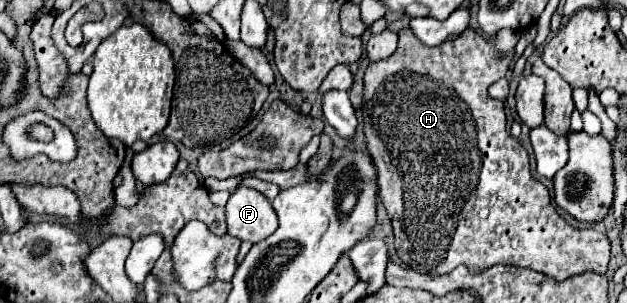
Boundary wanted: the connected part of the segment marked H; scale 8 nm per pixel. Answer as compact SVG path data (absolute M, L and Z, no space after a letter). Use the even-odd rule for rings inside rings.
M403 29L403 31L399 31L397 51L385 61L369 65L367 71L365 71L361 113L363 113L363 131L365 131L365 137L367 137L367 149L373 157L373 161L375 161L377 175L379 175L379 187L381 187L379 193L381 193L383 205L387 209L387 215L393 223L397 255L401 257L401 261L405 265L409 265L417 273L443 275L443 273L451 273L457 265L465 265L469 269L479 269L479 271L489 269L493 265L515 265L515 267L527 267L527 269L533 269L533 271L541 271L541 273L553 277L555 281L565 281L565 279L579 275L579 273L585 273L585 271L595 271L595 273L601 273L601 275L605 275L605 271L607 271L607 263L609 263L609 239L607 239L607 235L599 233L595 229L571 227L555 211L555 207L551 205L549 189L541 181L537 181L529 171L527 151L505 129L507 125L505 125L503 103L497 101L497 99L491 99L487 95L487 87L491 83L499 81L501 77L505 77L505 73L511 65L511 57L513 57L513 49L515 49L517 41L519 41L519 33L513 33L511 29L503 29L491 43L487 39L483 39L481 35L477 35L473 29L465 29L459 35L459 41L445 41L437 47L427 47L419 39L415 39L411 29ZM497 53L507 53L507 57L497 61L495 59Z

